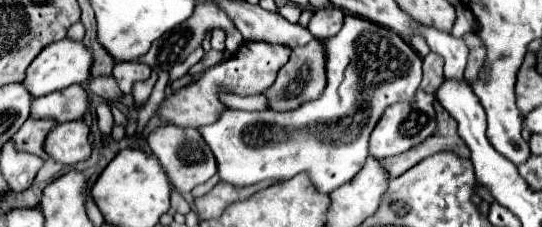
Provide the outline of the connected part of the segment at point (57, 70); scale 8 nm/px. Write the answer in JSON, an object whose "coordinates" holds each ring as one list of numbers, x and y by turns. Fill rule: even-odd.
{"coordinates":[[65,37,65,39,59,39,57,43,51,43,49,47,45,47,33,59,33,63,27,69,27,77,25,77,23,85,29,89,29,93,33,97,49,95,49,93,65,89,65,87,69,87,73,83,83,85,91,77,91,67,93,67,93,53,85,47,85,43]]}

